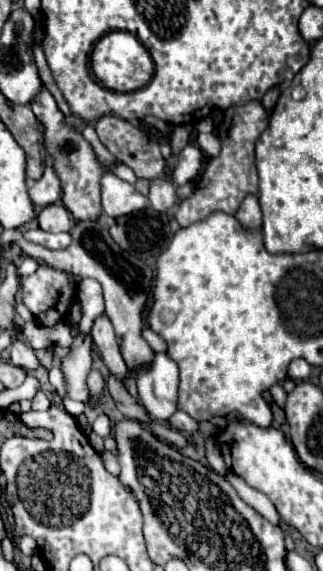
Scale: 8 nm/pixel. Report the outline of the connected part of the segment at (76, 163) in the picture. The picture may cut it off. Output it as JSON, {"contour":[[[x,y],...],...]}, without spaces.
{"contour":[[[46,87],[40,89],[40,93],[32,99],[30,107],[32,107],[34,115],[40,119],[40,123],[44,123],[44,127],[46,127],[44,143],[46,143],[48,153],[56,161],[54,167],[56,167],[60,181],[62,181],[62,201],[64,201],[66,209],[76,219],[98,219],[102,213],[102,207],[100,207],[100,175],[104,173],[104,169],[98,163],[92,145],[82,137],[82,133],[78,133],[76,129],[70,129],[62,123],[64,115],[58,111],[56,101]]]}

